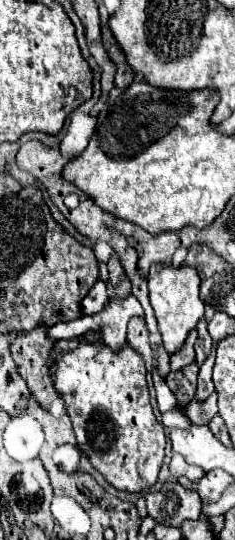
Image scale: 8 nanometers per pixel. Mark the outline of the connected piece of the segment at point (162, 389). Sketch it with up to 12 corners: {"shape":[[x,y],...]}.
{"shape":[[154,374],[160,412],[178,406],[166,380]]}

